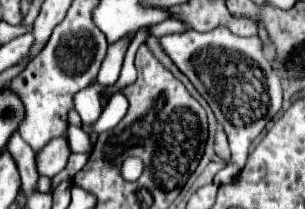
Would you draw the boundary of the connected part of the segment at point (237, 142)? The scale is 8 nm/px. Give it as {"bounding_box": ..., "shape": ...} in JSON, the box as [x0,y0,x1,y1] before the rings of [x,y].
{"bounding_box":[159,26,283,186],"shape":[[[221,26],[211,32],[195,32],[187,28],[187,32],[161,36],[159,44],[163,52],[173,60],[173,64],[207,100],[217,122],[225,128],[225,134],[229,138],[231,160],[216,174],[214,184],[221,186],[236,182],[247,161],[251,142],[279,112],[283,100],[281,80],[263,56],[263,42],[257,36],[235,36]]]}

